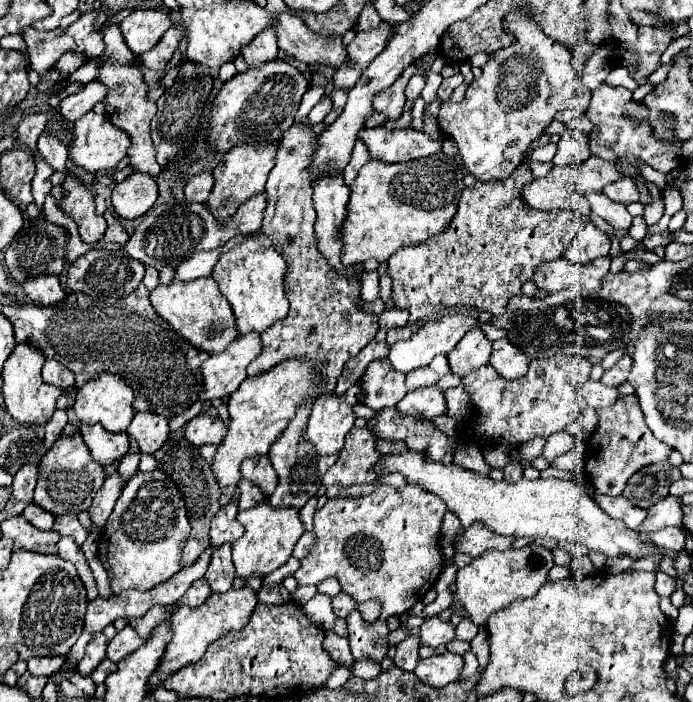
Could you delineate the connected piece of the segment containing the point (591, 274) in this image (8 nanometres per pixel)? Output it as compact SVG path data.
M610 256L598 258L590 264L576 266L568 260L560 258L554 262L540 264L534 272L534 284L544 290L546 294L554 294L558 290L566 288L586 288L596 290L602 284L602 278L608 274L610 268Z

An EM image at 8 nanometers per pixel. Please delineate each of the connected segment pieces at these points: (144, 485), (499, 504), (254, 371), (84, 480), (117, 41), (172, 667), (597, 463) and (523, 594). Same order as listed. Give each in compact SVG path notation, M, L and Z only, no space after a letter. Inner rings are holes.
M138 470L124 486L114 506L114 512L108 518L108 524L102 532L102 540L98 546L98 558L104 570L108 572L112 592L118 594L128 588L150 590L166 582L170 576L174 576L180 570L180 556L182 556L182 548L184 548L188 534L190 534L190 522L188 522L186 506L184 506L182 494L178 492L178 486L162 470L154 470L154 472Z
M398 452L386 454L374 466L374 472L386 476L398 472L408 484L420 486L422 490L438 496L446 508L458 516L464 528L480 522L492 532L502 536L532 536L532 538L552 538L556 542L580 542L586 544L592 552L614 556L632 556L634 560L652 554L650 546L644 546L638 538L638 532L628 530L620 520L610 518L598 504L586 496L584 488L574 480L556 480L556 478L538 478L538 480L520 480L510 484L506 480L492 480L488 476L476 474L472 470L452 464L438 464L426 460L420 452Z
M304 118L300 124L294 124L290 130L284 132L284 138L280 142L280 148L276 152L276 164L268 174L266 182L267 206L264 210L264 220L262 220L262 230L266 236L272 238L276 244L278 252L284 256L288 272L284 276L284 288L286 296L290 300L290 312L286 320L280 320L278 324L272 324L266 332L260 334L262 338L262 354L248 366L248 376L258 376L276 364L288 360L288 358L304 358L314 364L314 370L320 374L324 380L324 388L318 392L328 394L334 392L336 380L344 368L344 364L354 358L378 332L378 316L368 314L360 308L360 278L364 272L362 264L354 264L350 270L356 274L342 276L338 270L330 268L328 260L318 252L316 248L316 234L314 234L314 222L316 222L316 212L312 204L312 186L310 186L310 156L314 156L314 148L318 148L318 136L312 132L312 122Z
M78 430L72 432L72 436L60 436L52 450L40 460L38 464L40 476L34 490L34 502L42 506L50 514L78 514L82 510L90 508L90 502L94 494L100 490L106 474L104 468L98 466L98 462L90 456L88 446L82 440L82 434Z
M106 24L106 26L102 26L102 32L104 32L106 50L102 54L104 66L98 72L98 80L108 86L108 96L104 100L106 114L110 114L108 116L110 122L114 126L126 130L126 134L132 140L132 144L128 148L128 156L130 156L130 166L134 168L134 172L146 172L146 174L150 174L150 176L156 178L160 174L160 170L162 170L160 164L154 158L154 146L152 146L152 140L150 140L150 120L156 114L156 104L148 102L148 98L146 98L148 86L146 86L144 78L142 78L140 68L132 66L134 54L130 52L130 48L126 46L126 42L122 40L120 26Z
M244 586L244 588L238 588L238 590L230 588L224 594L212 592L210 598L206 600L206 604L196 606L196 608L178 606L174 610L174 614L172 614L172 632L174 632L174 638L166 646L162 662L160 662L158 670L152 674L152 678L150 678L150 686L156 686L158 682L164 682L170 674L174 674L176 670L180 670L182 666L198 662L202 658L202 654L206 652L208 644L214 642L216 638L224 636L230 630L242 628L246 624L246 620L252 616L256 604L258 604L256 592L252 588L248 588L248 586Z
M634 394L620 396L614 406L598 412L598 418L600 418L598 426L590 436L590 446L586 452L586 466L584 466L590 484L596 488L596 492L602 492L606 496L620 496L628 478L638 468L644 468L646 464L664 462L672 452L670 446L656 440L650 428L646 428L642 410L638 406L638 398Z
M530 544L524 548L510 548L504 552L488 550L474 558L472 564L458 570L456 578L456 598L464 604L470 620L474 624L486 624L490 614L510 606L518 598L530 598L546 582L550 568L554 566L552 552L540 544Z

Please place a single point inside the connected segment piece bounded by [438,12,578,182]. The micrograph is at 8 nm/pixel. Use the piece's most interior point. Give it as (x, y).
(507, 108)

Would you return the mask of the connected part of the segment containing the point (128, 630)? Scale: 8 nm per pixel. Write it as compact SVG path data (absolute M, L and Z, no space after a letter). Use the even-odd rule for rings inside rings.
M126 626L124 630L120 630L112 642L108 642L108 650L106 650L106 658L110 658L112 662L120 662L124 656L132 654L136 648L140 648L144 644L144 638L140 638L136 634L136 630L132 626Z

